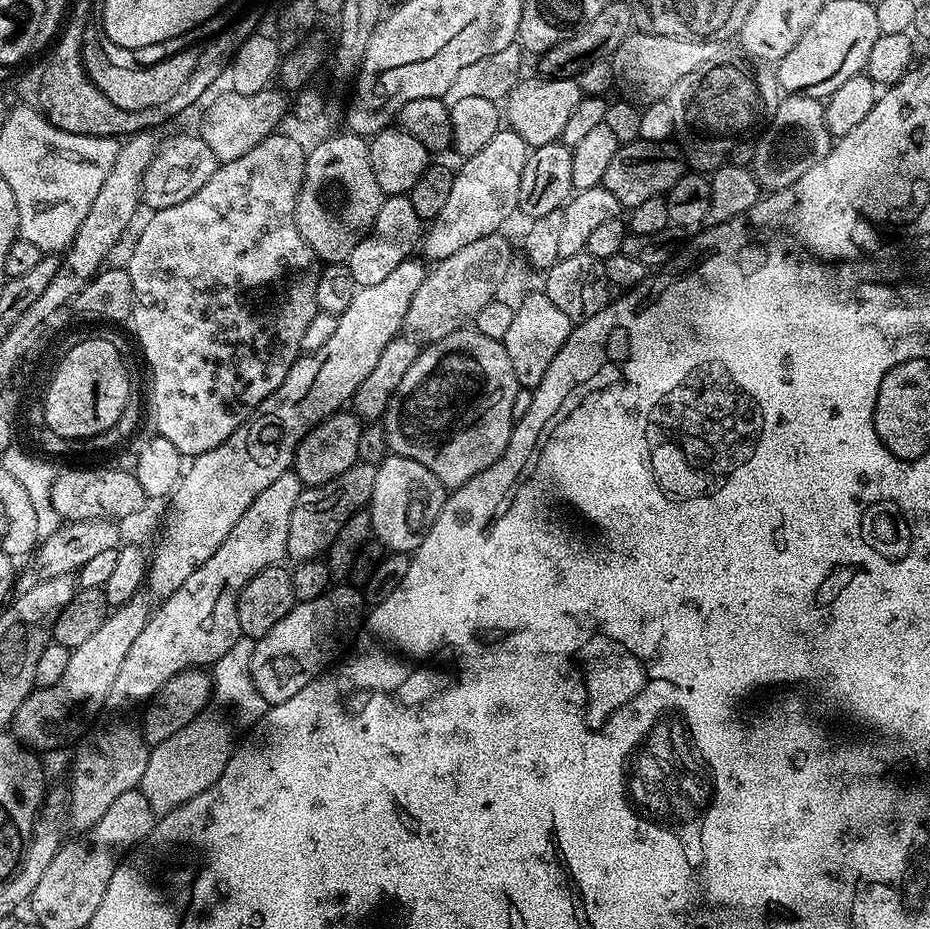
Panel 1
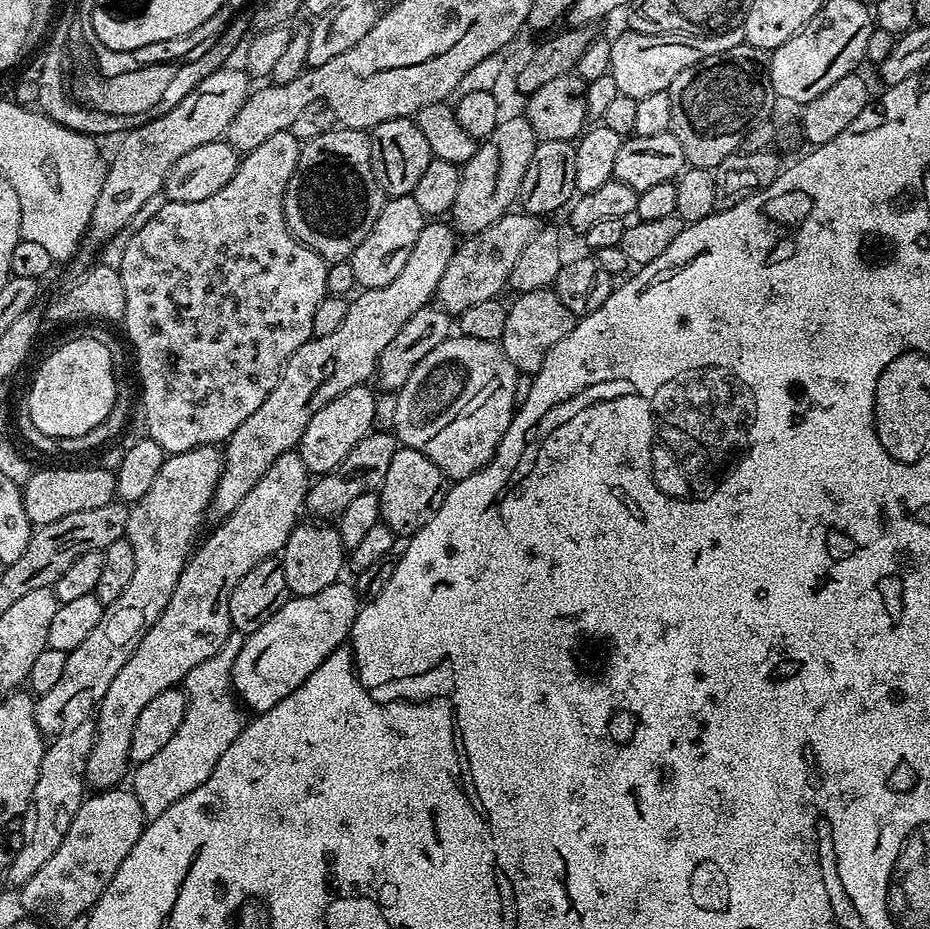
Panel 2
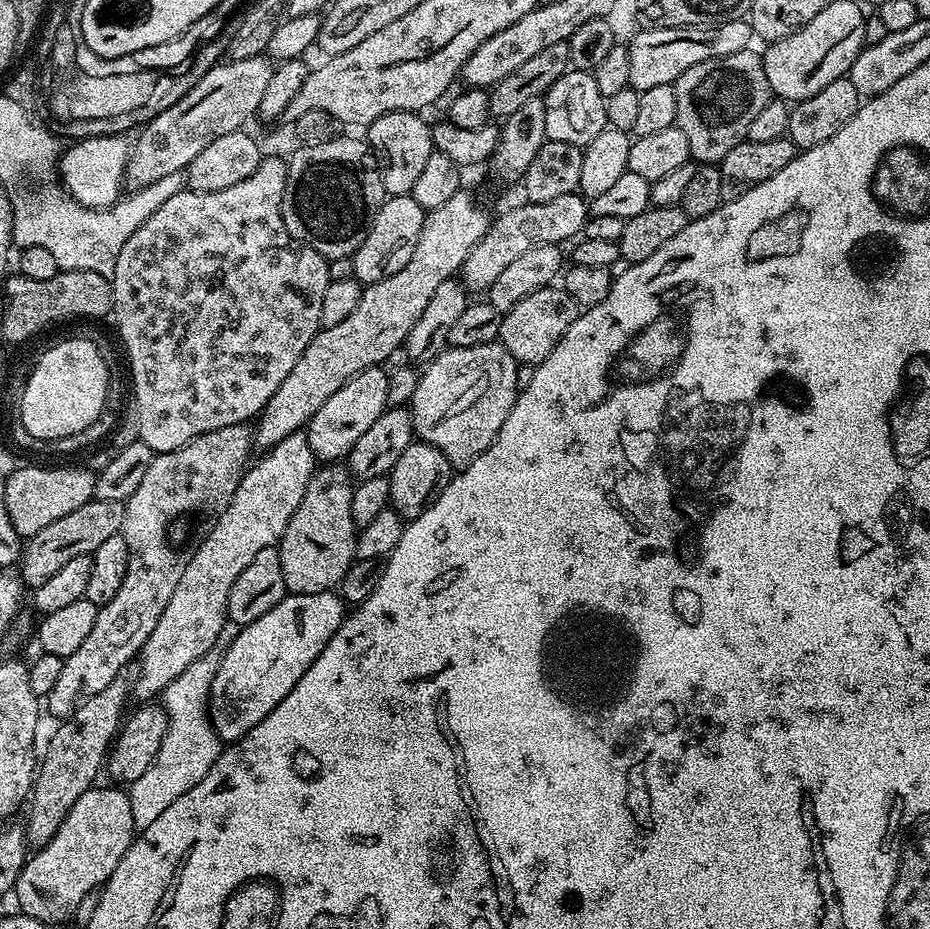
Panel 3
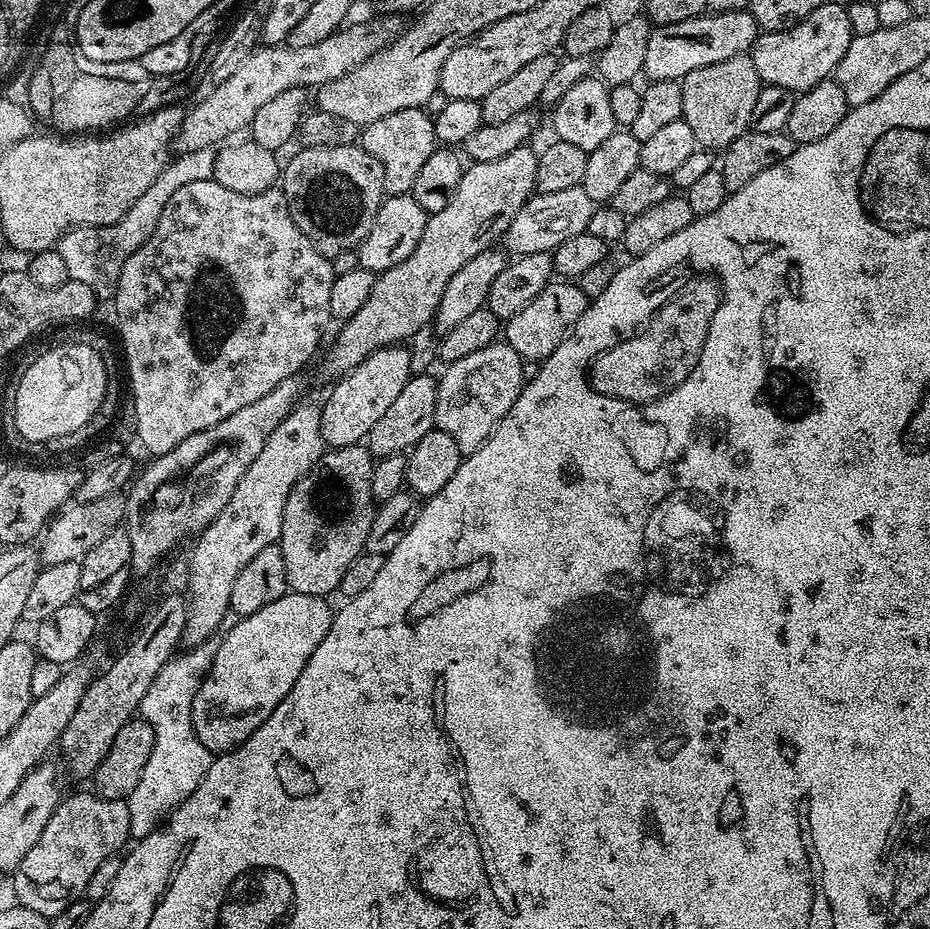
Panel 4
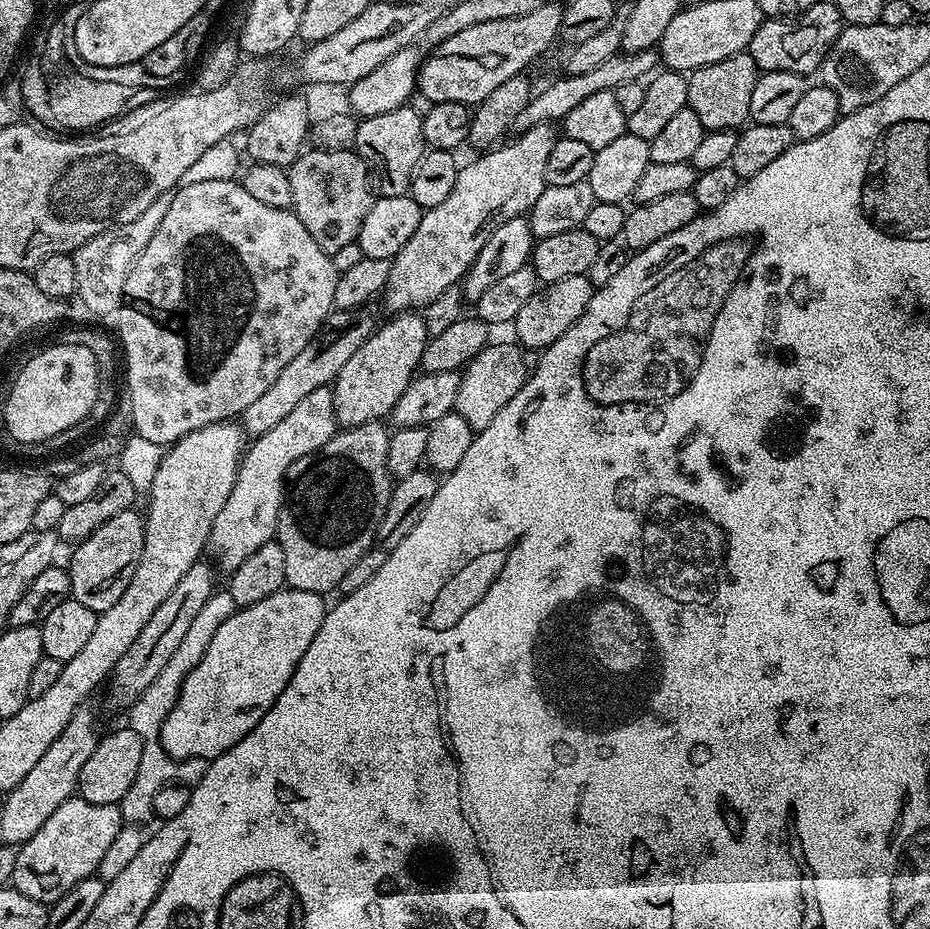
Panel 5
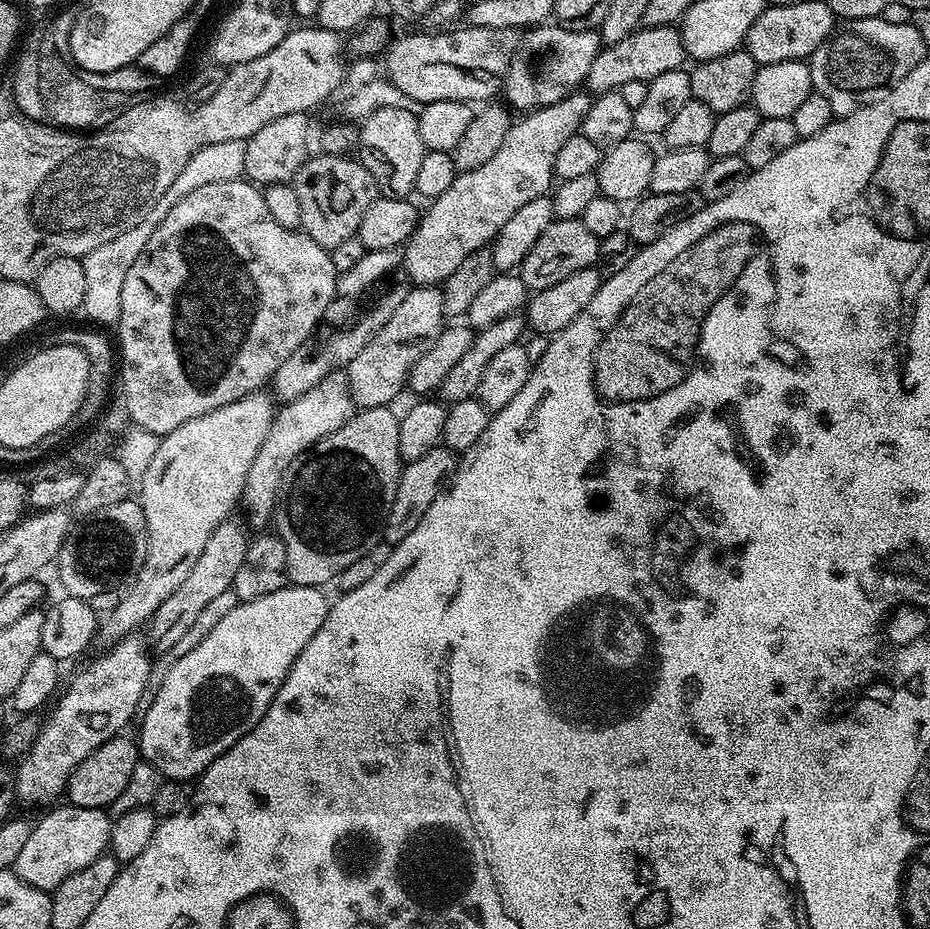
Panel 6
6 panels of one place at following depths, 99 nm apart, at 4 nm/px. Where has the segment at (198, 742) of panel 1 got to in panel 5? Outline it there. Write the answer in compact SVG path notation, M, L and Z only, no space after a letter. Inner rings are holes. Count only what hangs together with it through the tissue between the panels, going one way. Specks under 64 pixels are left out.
M226 590L213 591L212 597L198 610L194 623L186 630L182 642L178 642L178 647L174 649L174 654L170 654L170 659L166 661L166 666L162 666L161 672L155 676L154 682L142 690L142 694L127 709L127 727L135 730L144 740L142 746L142 763L138 766L138 774L134 777L134 783L130 785L130 790L120 799L118 805L125 824L143 825L143 820L148 820L152 816L152 807L156 804L156 795L160 792L163 784L168 784L171 780L185 780L188 786L195 786L203 778L207 770L209 761L206 760L174 760L166 754L166 750L160 744L160 727L164 725L164 719L170 714L172 707L178 702L178 694L186 674L202 662L202 654L206 654L206 646L210 646L210 638L214 638L218 626L226 622L236 613L236 603L231 594Z

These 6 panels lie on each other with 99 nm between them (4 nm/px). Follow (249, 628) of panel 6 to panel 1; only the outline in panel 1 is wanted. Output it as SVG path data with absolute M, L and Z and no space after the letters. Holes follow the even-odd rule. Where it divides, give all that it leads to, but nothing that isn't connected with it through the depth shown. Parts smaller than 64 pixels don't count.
M332 588L313 600L303 600L293 604L281 620L274 622L272 629L256 640L252 651L248 671L258 694L262 694L270 706L298 694L302 686L319 676L341 655L340 643L347 638L356 620L356 611L362 608L361 593L352 588Z

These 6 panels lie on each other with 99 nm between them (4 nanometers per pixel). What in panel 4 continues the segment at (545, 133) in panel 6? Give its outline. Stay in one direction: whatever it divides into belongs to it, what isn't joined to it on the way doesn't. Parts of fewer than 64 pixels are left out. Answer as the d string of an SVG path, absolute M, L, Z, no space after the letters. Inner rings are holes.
M525 146L510 150L510 154L494 158L494 162L472 162L465 167L454 198L450 198L443 210L429 215L426 230L422 230L422 238L418 238L418 246L414 246L414 254L410 254L406 262L398 262L398 266L379 273L362 310L339 325L336 345L324 364L332 378L343 376L374 350L408 342L418 330L433 323L446 282L450 282L474 254L493 247L503 237L514 214L518 214L536 192L537 153L530 149Z

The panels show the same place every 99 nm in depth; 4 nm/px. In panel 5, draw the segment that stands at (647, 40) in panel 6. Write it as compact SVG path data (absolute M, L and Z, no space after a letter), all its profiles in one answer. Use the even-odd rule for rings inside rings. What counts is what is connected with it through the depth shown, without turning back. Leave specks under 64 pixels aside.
M655 51L624 52L617 54L614 58L609 58L606 62L602 62L602 66L594 66L594 70L586 70L586 74L561 75L561 80L546 85L541 92L539 89L533 95L531 102L526 106L526 110L522 110L522 114L518 114L518 118L514 118L512 128L517 133L521 133L539 124L555 125L557 122L562 122L566 118L566 114L570 114L570 110L574 110L574 106L578 106L578 102L590 98L590 94L610 92L626 82L643 81L657 67L655 64L658 64L658 56Z

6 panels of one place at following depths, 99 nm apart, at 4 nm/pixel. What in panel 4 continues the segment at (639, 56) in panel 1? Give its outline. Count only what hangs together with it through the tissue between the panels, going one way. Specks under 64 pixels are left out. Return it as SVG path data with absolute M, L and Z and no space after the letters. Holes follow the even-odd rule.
M751 11L718 12L714 16L699 16L686 22L674 22L653 27L646 42L646 62L643 75L653 80L683 80L690 70L726 62L726 58L743 56L752 47L758 35L758 25Z

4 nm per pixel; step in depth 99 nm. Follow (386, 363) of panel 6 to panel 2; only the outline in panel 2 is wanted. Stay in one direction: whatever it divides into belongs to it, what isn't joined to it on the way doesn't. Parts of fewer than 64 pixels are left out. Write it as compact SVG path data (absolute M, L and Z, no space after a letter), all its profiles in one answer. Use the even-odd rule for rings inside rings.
M368 384L354 386L338 394L338 398L326 402L326 406L322 406L322 410L318 410L314 418L310 418L298 445L300 457L309 473L333 472L338 462L342 462L342 458L346 458L346 454L350 454L350 450L354 450L354 446L358 446L358 442L362 442L362 438L373 431L377 393L370 389Z

